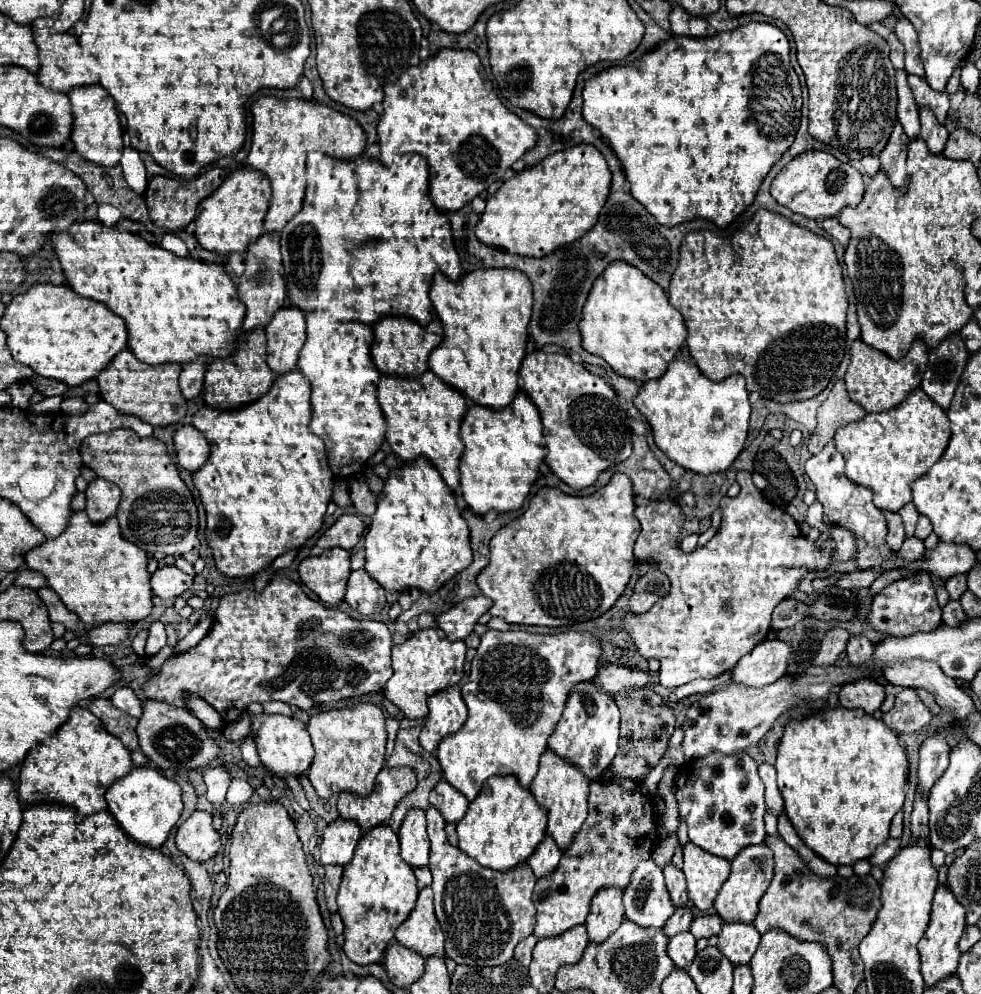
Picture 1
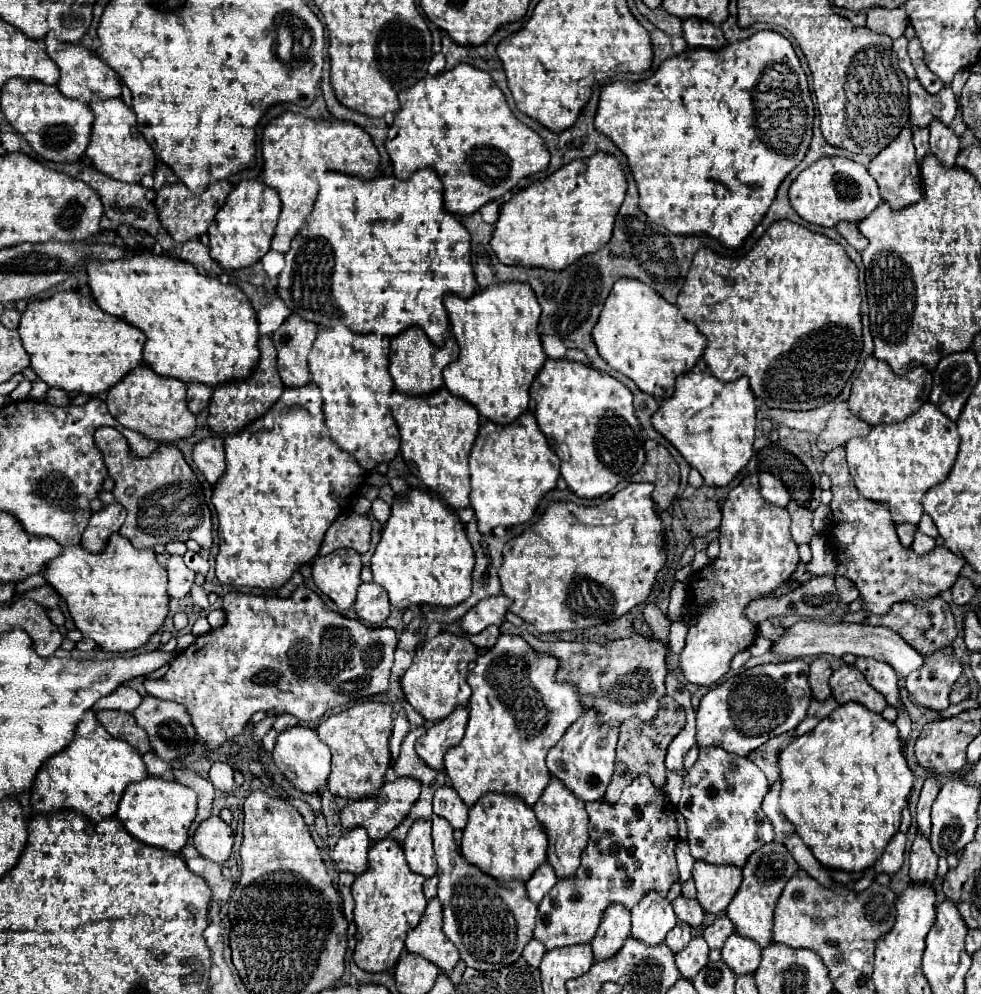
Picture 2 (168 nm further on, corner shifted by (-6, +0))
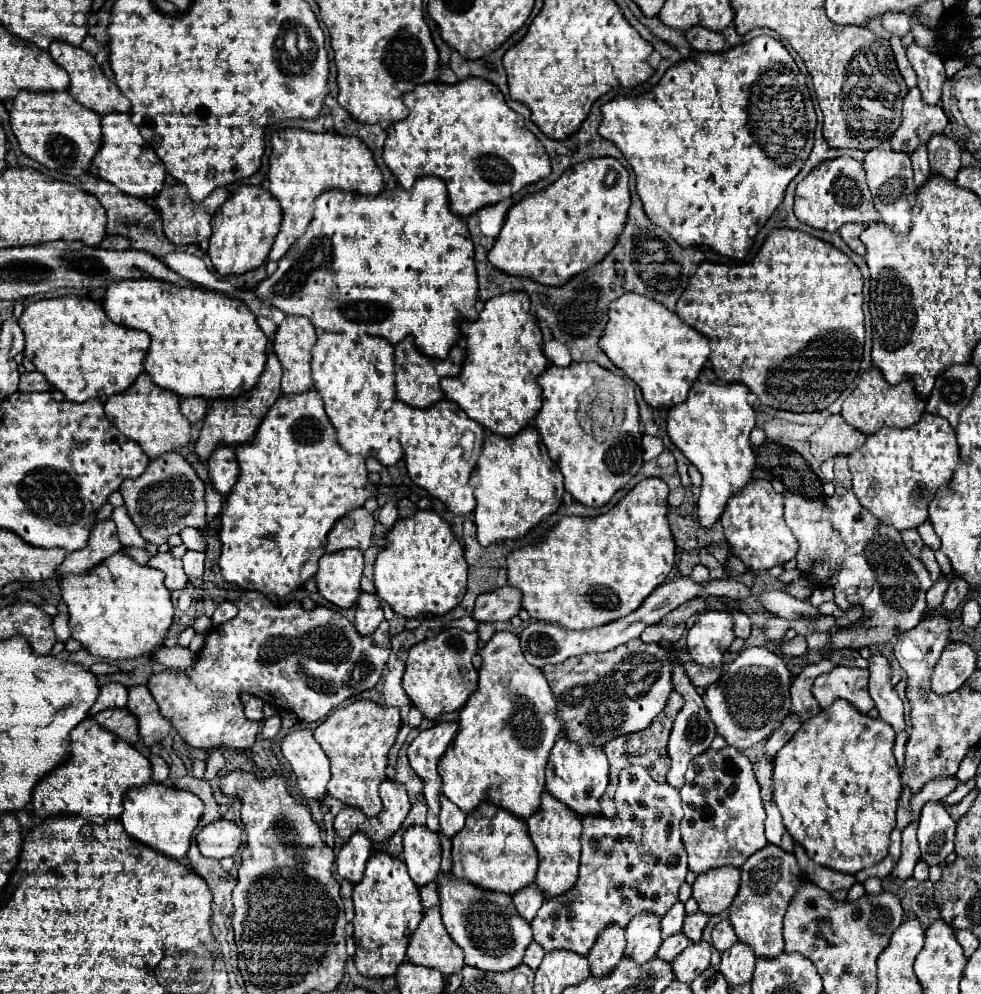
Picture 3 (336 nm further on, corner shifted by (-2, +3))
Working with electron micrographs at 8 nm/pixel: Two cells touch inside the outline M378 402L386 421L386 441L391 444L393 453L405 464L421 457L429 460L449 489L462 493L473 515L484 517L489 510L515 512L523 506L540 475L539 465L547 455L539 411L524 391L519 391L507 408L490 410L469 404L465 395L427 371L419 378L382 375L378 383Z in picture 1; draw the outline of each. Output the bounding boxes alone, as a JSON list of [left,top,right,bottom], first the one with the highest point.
[[378,371,469,490],[460,391,547,517]]

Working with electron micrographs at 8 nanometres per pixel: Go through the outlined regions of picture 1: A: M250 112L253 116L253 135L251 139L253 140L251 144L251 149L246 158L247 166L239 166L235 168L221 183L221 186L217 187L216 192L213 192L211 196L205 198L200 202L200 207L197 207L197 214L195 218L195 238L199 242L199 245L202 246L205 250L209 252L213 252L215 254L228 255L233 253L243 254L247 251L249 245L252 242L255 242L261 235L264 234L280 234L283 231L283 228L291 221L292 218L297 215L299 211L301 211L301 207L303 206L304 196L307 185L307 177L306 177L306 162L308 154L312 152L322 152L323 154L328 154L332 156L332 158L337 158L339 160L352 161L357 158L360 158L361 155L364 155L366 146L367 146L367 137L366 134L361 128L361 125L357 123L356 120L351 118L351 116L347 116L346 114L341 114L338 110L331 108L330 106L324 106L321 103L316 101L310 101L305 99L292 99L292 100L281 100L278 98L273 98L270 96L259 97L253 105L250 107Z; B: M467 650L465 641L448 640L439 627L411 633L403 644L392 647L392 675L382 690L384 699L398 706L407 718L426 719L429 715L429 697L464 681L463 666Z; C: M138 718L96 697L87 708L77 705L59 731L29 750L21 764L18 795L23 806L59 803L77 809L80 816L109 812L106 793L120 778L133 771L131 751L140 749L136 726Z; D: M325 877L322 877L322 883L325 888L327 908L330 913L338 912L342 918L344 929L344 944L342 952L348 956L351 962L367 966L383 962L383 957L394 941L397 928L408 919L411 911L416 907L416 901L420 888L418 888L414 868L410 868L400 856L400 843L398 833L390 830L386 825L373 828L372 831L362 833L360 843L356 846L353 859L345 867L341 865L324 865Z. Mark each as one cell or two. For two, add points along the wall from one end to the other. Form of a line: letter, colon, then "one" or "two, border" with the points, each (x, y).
A: two, border (247, 166), (257, 169), (270, 184), (271, 194), (263, 221), (264, 233)
B: one
C: two, border (87, 709), (108, 731), (130, 751)
D: two, border (344, 867), (335, 896), (338, 911)

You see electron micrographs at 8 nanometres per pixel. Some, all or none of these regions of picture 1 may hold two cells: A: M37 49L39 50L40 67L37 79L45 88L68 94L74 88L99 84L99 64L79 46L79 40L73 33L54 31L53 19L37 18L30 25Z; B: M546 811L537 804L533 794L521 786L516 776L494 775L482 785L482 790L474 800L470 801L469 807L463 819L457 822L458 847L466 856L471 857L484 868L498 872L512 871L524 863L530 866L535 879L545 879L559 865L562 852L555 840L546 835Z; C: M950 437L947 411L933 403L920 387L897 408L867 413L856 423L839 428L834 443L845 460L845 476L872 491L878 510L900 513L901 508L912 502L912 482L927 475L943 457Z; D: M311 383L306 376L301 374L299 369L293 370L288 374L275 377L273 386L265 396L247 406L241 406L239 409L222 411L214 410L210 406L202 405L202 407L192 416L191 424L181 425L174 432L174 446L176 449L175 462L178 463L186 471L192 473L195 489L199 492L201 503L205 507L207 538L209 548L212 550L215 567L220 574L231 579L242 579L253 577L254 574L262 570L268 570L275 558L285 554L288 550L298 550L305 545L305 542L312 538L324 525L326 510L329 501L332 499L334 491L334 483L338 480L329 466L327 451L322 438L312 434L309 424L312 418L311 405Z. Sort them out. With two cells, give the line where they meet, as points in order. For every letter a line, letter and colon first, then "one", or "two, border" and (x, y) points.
A: one
B: two, border (546, 835), (532, 851), (526, 863)
C: one
D: two, border (191, 425), (209, 442), (208, 457), (192, 473)

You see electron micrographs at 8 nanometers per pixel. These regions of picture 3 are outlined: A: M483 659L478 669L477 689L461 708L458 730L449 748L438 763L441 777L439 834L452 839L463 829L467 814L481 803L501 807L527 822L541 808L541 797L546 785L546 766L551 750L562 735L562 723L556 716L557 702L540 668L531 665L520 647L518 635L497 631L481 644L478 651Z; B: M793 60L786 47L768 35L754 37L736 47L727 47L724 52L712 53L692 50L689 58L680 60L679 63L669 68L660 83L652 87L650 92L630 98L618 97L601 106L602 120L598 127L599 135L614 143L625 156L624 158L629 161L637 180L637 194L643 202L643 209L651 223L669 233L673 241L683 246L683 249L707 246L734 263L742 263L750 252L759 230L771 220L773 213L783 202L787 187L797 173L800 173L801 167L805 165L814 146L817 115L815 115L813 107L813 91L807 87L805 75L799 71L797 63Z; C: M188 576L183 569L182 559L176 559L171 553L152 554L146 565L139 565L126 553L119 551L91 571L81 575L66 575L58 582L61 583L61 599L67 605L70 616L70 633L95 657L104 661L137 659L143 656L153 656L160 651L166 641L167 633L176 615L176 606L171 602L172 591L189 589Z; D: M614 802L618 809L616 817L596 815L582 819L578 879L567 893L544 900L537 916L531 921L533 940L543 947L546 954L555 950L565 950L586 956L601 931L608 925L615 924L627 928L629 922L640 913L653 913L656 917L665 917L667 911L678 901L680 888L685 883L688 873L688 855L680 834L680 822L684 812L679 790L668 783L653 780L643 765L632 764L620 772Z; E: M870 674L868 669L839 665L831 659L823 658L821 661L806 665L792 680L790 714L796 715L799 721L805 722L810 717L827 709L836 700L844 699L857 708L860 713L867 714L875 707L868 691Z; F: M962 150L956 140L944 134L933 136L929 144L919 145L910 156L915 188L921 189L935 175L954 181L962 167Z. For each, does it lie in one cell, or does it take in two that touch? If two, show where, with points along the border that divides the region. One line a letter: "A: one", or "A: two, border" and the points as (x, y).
A: two, border (440, 794), (446, 796), (466, 814)
B: one
C: two, border (146, 565), (152, 566), (163, 573), (164, 586), (170, 592)
D: one
E: two, border (836, 666), (827, 672), (822, 672), (810, 686), (812, 696), (821, 710)
F: two, border (926, 144), (927, 161), (931, 176)

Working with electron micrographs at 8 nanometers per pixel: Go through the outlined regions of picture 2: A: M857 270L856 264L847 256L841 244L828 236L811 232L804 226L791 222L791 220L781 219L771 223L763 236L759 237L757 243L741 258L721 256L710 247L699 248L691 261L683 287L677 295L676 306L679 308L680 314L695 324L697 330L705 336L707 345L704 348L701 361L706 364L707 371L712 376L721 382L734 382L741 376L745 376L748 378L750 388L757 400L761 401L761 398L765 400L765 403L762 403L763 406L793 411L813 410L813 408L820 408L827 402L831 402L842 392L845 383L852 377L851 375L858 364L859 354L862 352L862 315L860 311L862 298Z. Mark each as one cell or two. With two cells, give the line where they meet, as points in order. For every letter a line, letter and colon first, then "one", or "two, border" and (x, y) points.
A: one

